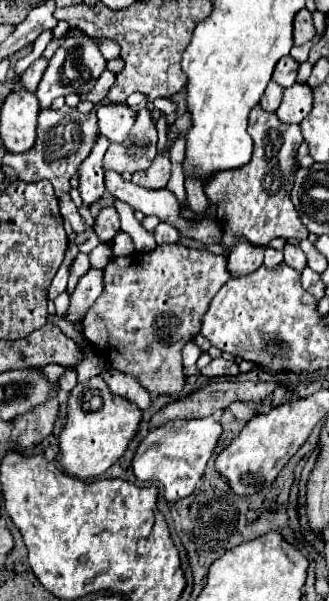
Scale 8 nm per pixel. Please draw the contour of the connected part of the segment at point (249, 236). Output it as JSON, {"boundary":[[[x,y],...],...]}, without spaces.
{"boundary":[[[254,106],[248,120],[248,134],[254,140],[254,154],[246,168],[218,172],[214,180],[204,184],[206,198],[216,206],[216,218],[222,224],[220,246],[230,252],[240,238],[252,246],[268,246],[272,238],[308,238],[308,228],[302,224],[298,210],[290,200],[294,174],[300,168],[296,152],[304,142],[298,124],[282,124],[276,112],[266,112]]]}

